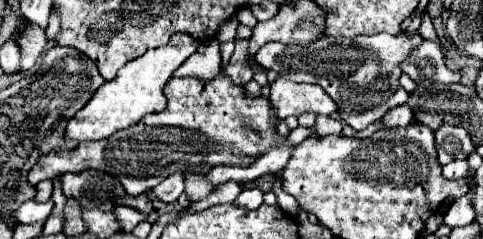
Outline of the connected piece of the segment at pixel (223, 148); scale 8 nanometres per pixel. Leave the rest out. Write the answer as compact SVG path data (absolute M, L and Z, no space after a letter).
M222 73L210 83L202 83L192 77L172 77L166 83L164 93L168 97L166 109L160 113L146 115L138 125L124 129L122 133L114 133L114 137L108 137L108 139L84 141L76 149L70 149L70 151L54 151L54 153L42 155L38 159L38 165L30 169L28 183L36 185L44 179L54 179L58 173L68 173L68 171L78 173L82 169L102 169L118 177L130 197L138 197L154 189L176 169L186 169L190 163L208 163L212 167L216 165L242 165L244 167L252 159L266 153L266 149L286 141L286 137L276 135L276 127L270 123L269 101L266 101L264 97L258 97L258 99L246 97L242 87L228 81L228 77L222 77Z

